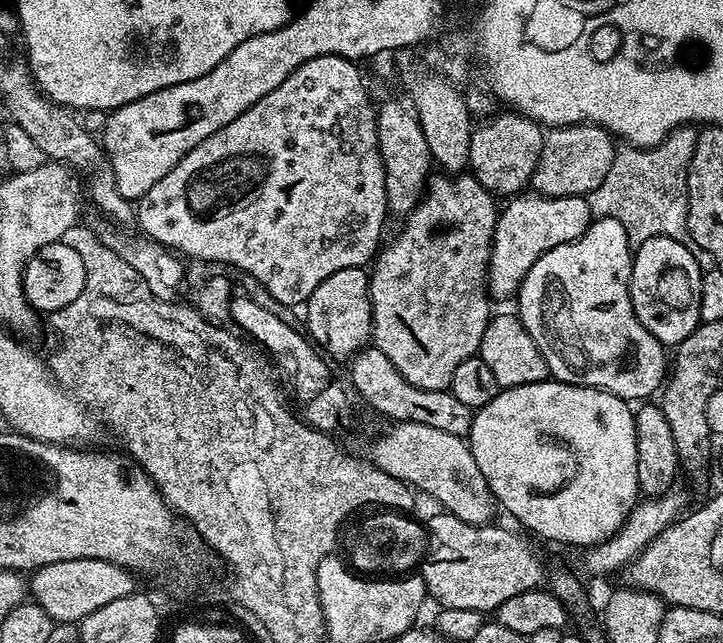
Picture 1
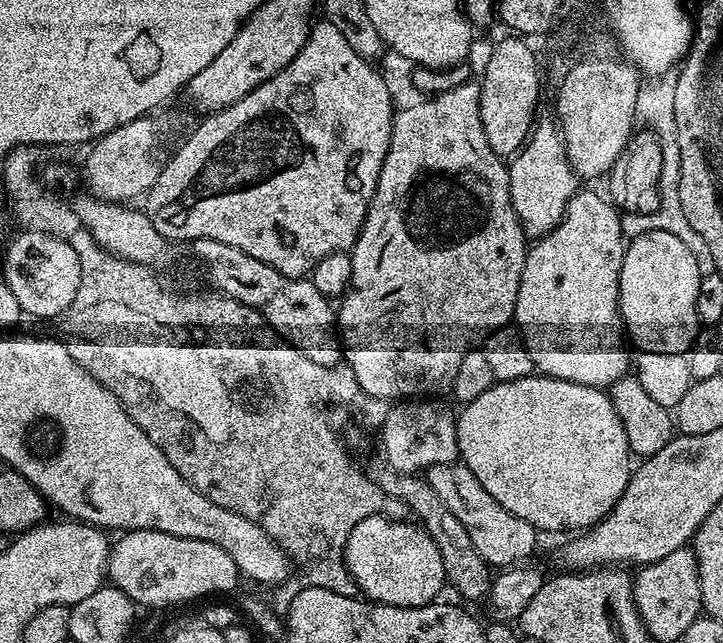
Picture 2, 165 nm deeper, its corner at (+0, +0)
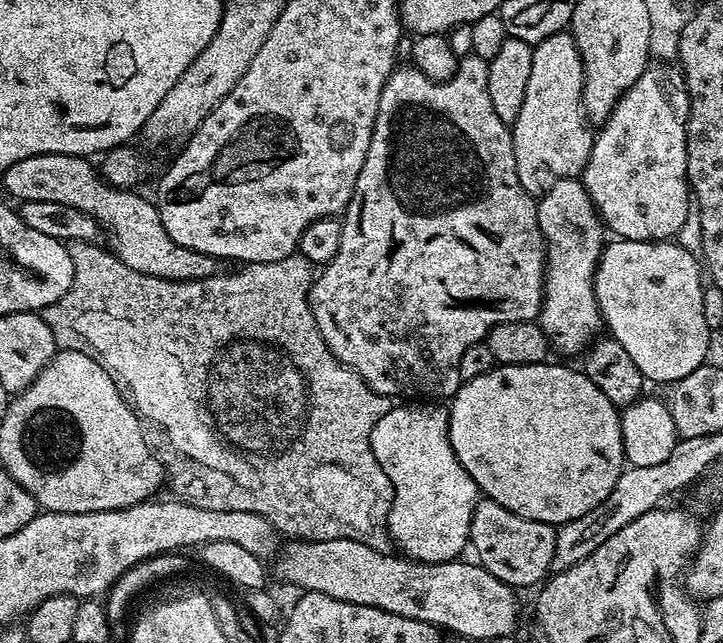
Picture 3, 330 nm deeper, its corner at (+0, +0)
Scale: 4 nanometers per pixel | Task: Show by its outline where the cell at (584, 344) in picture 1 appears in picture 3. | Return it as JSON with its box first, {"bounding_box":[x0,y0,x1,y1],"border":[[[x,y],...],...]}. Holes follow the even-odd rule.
{"bounding_box":[536,179,606,356],"border":[[[583,179],[554,180],[536,200],[538,226],[546,245],[544,301],[538,323],[549,345],[564,356],[583,353],[602,328],[595,294],[596,268],[606,245],[604,221],[596,213]],[[596,332],[596,333],[595,333]]]}

